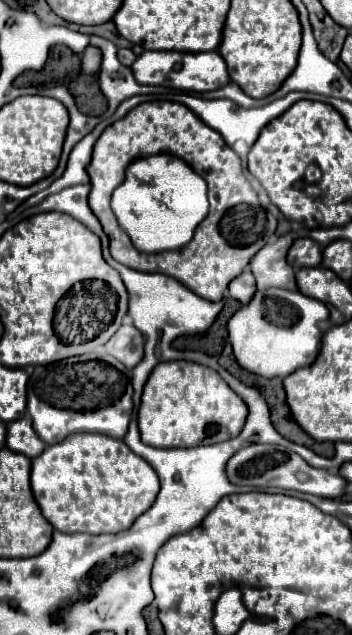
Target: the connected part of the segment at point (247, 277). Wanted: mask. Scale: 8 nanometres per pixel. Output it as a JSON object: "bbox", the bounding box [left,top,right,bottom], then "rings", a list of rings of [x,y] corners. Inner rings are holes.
{"bbox":[229,270,255,304],"rings":[[[243,270],[235,280],[231,280],[229,284],[229,294],[239,300],[241,304],[247,304],[253,294],[255,294],[255,276],[251,274],[251,270]]]}

